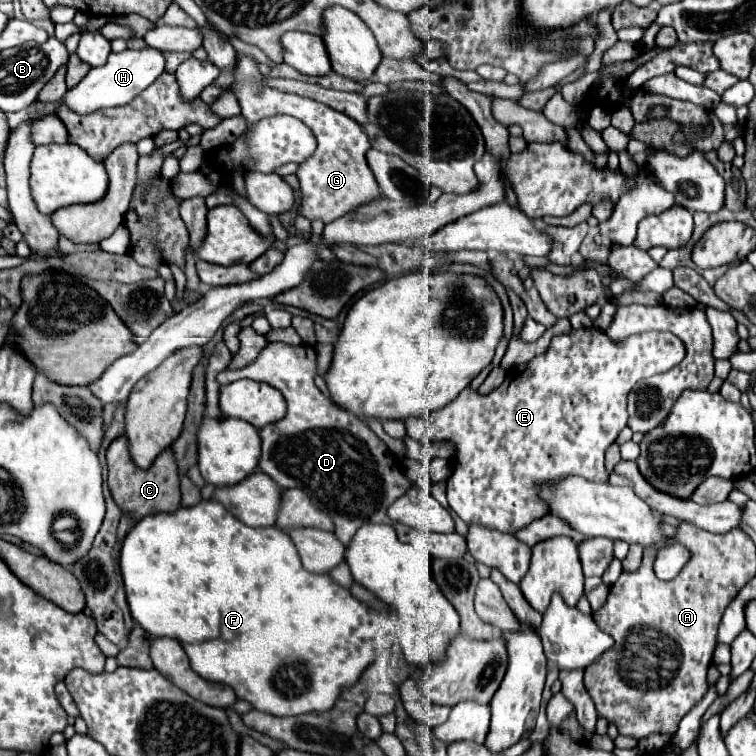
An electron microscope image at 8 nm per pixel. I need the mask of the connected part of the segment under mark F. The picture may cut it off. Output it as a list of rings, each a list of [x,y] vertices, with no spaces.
[[[216,499],[200,501],[194,507],[180,507],[174,513],[154,513],[154,515],[142,517],[140,521],[134,523],[134,527],[122,539],[118,563],[120,563],[120,573],[122,573],[122,581],[124,581],[130,615],[140,627],[144,627],[152,637],[170,637],[170,639],[180,641],[190,659],[192,669],[202,679],[226,683],[236,691],[238,699],[250,701],[254,709],[260,709],[266,713],[276,713],[278,717],[332,709],[334,701],[340,695],[340,689],[354,685],[358,681],[358,677],[362,675],[362,671],[378,657],[378,653],[388,649],[394,643],[394,633],[398,627],[394,613],[388,615],[388,613],[370,611],[364,603],[356,601],[348,589],[334,583],[330,579],[330,575],[308,573],[302,567],[298,551],[288,533],[280,531],[278,527],[258,527],[258,529],[248,527],[242,521],[238,521],[238,517],[228,513],[228,509]]]

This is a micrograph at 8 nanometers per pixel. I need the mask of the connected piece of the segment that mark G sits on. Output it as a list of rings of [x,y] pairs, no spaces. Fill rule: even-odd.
[[[238,53],[234,69],[230,69],[234,75],[234,83],[230,87],[242,107],[242,115],[246,117],[248,125],[256,123],[258,119],[284,113],[298,117],[302,123],[306,123],[318,139],[316,153],[300,163],[300,169],[296,173],[302,191],[300,213],[308,219],[322,219],[326,223],[352,211],[352,207],[362,205],[362,201],[372,201],[372,197],[378,197],[378,183],[374,175],[370,175],[370,167],[366,163],[366,151],[370,147],[370,141],[364,129],[348,115],[338,113],[324,103],[296,93],[282,93],[270,85],[264,85],[264,77],[258,65],[260,63],[254,57]]]

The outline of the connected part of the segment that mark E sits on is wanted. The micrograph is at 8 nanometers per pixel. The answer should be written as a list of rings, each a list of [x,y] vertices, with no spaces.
[[[574,329],[568,335],[554,337],[546,353],[512,367],[504,383],[492,393],[480,397],[476,391],[464,389],[460,397],[432,411],[428,417],[408,417],[406,433],[424,445],[432,445],[434,441],[452,441],[456,445],[458,455],[452,461],[452,475],[448,477],[448,503],[462,521],[514,533],[528,525],[528,521],[548,513],[544,501],[532,491],[536,481],[556,481],[564,475],[580,475],[590,481],[608,479],[604,453],[628,425],[626,405],[630,389],[644,377],[672,369],[682,359],[684,343],[672,333],[648,331],[614,343],[600,329]]]

